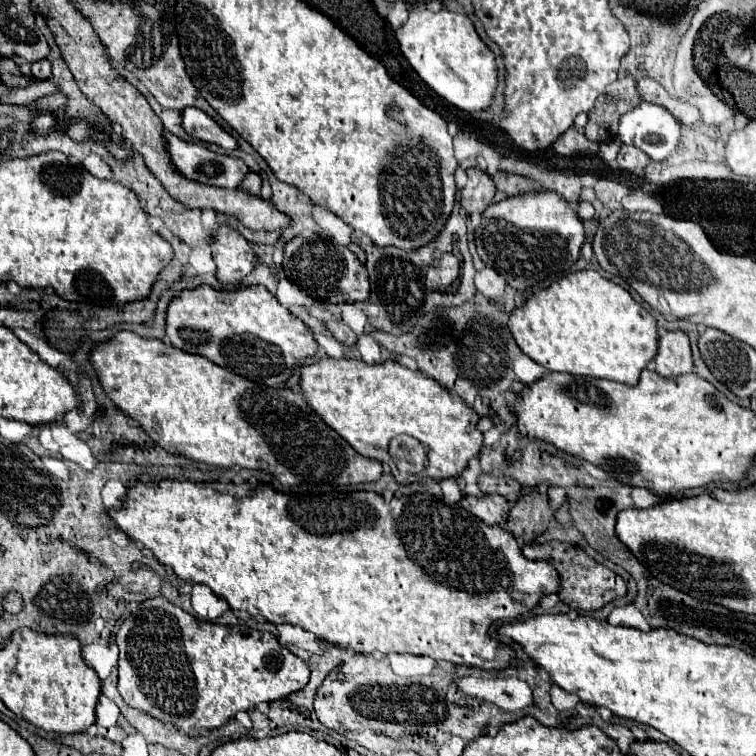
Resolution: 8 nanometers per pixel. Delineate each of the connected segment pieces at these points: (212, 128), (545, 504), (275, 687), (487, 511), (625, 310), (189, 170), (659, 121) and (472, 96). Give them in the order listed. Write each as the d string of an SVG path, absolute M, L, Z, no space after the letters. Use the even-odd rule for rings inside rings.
M186 107L182 115L182 123L186 133L192 137L204 141L204 143L214 143L220 145L222 149L236 149L236 139L224 131L212 117L208 117L204 111L196 107Z
M538 489L520 491L520 499L510 509L510 533L524 543L532 543L536 535L546 531L554 517L548 495Z
M164 597L140 603L120 625L116 643L120 647L118 691L122 699L130 707L142 709L164 723L174 723L188 735L196 735L200 729L210 731L222 727L238 711L250 711L258 703L282 699L300 691L310 679L308 665L282 647L272 633L250 629L248 625L218 625L200 621Z
M464 495L460 499L460 505L470 511L472 515L476 515L478 519L482 519L486 525L504 525L504 511L510 509L510 503L502 497L502 495Z
M592 269L570 273L532 295L512 313L510 331L522 353L548 371L612 379L626 385L638 383L638 375L658 353L654 315L636 303L624 287Z
M164 131L164 139L166 139L170 163L186 179L204 185L236 189L238 183L248 173L248 167L238 157L218 155L200 143L182 141L168 131Z
M640 103L620 119L618 137L642 149L652 161L664 161L680 141L678 119L660 105Z
M410 9L410 17L402 29L396 31L396 39L408 63L442 99L450 101L462 111L484 111L492 105L498 69L496 57L488 45L478 37L472 21L466 15L452 11L432 13L428 9Z

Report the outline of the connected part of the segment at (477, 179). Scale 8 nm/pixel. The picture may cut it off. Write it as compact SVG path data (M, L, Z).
M478 167L468 169L466 175L468 175L468 181L462 189L462 207L468 215L482 213L494 199L494 193L496 193L494 181L488 173L484 173Z

